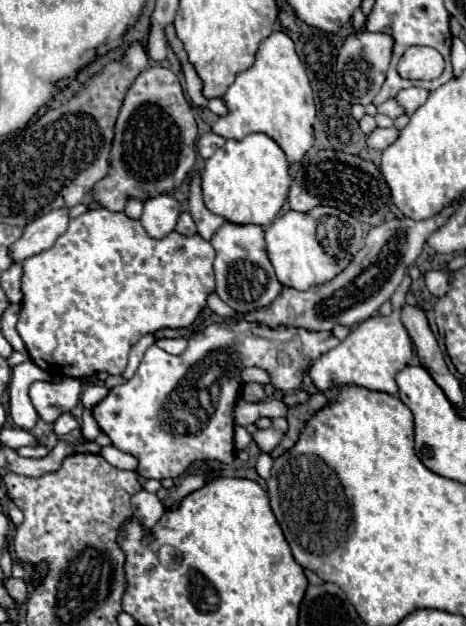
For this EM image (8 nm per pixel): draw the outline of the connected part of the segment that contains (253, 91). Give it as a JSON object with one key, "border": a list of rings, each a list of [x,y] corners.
{"border":[[[273,31],[261,41],[255,63],[247,71],[237,73],[223,101],[227,105],[227,115],[215,121],[213,133],[237,141],[249,133],[267,133],[281,145],[289,163],[301,161],[311,149],[315,121],[313,93],[303,63],[295,53],[295,45],[285,31]]]}

